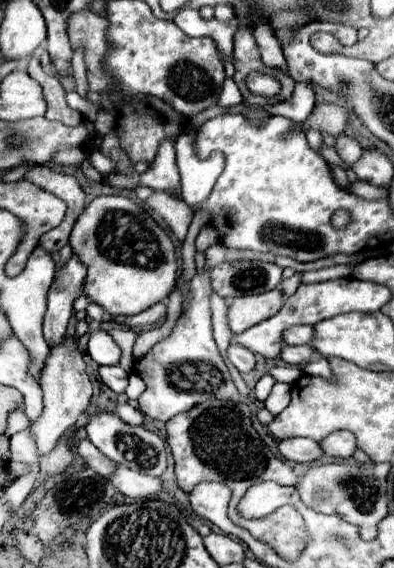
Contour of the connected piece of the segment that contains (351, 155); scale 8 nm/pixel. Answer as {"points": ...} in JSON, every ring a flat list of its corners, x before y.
{"points":[[339,137,337,143,335,143,335,151,339,153,339,157,343,159,343,163,347,167,351,167,363,153,361,145,353,137]]}

